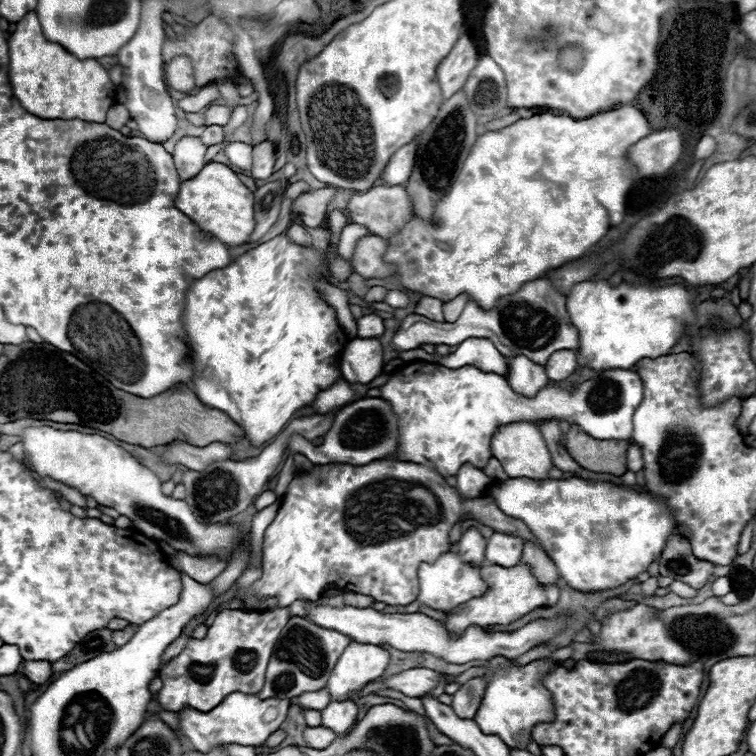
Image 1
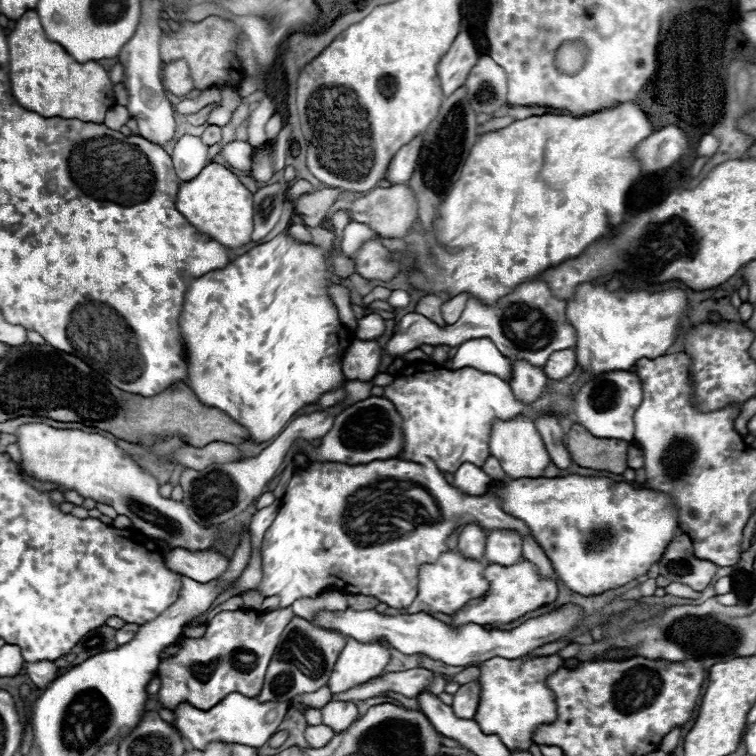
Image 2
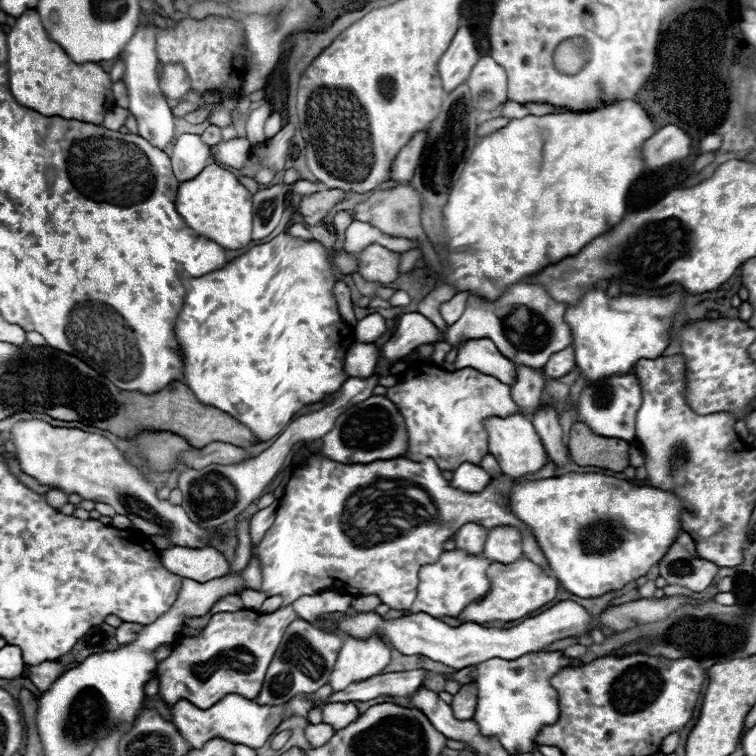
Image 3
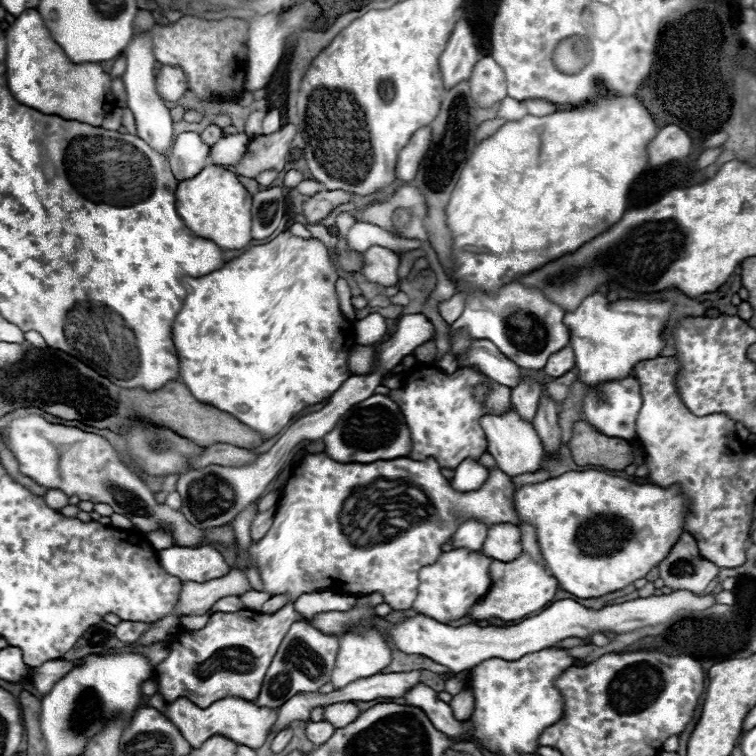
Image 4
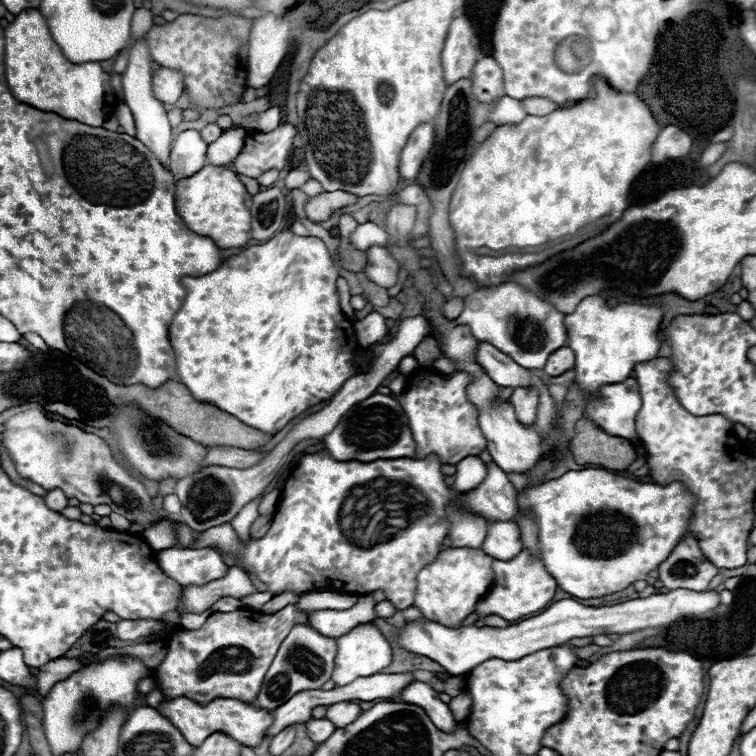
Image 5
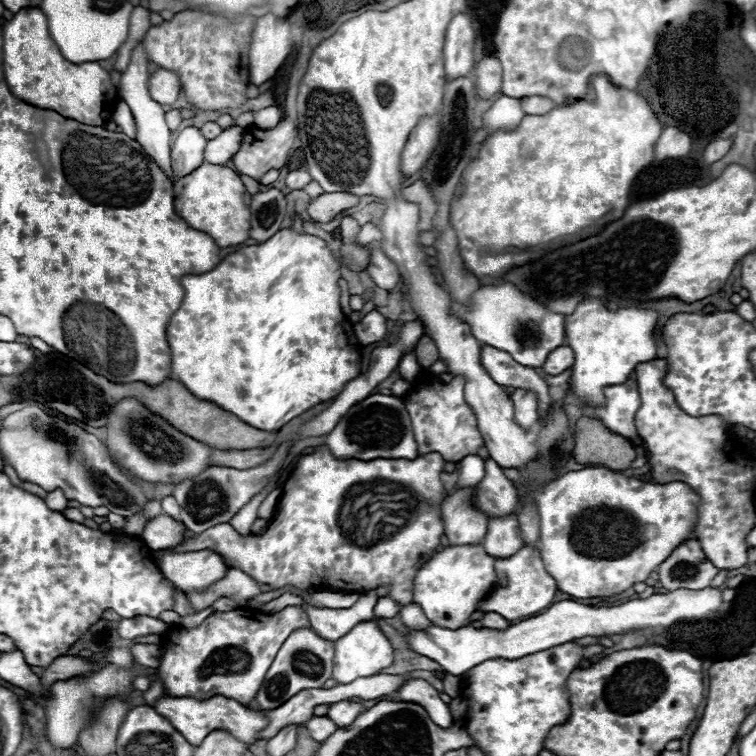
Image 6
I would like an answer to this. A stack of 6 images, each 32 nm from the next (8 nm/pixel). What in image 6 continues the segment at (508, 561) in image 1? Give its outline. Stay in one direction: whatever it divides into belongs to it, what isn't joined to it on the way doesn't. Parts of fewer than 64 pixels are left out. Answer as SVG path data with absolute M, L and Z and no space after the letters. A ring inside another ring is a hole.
M510 514L504 518L490 518L488 532L482 540L484 550L494 558L508 558L522 546L522 530L518 516Z

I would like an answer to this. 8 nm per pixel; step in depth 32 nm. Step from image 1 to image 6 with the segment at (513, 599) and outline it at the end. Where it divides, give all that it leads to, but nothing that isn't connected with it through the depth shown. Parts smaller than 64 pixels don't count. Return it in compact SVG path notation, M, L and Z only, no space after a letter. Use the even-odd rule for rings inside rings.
M522 544L522 548L516 554L512 554L510 558L498 558L494 562L494 570L498 574L498 584L490 592L490 596L484 602L480 602L478 610L496 612L496 614L504 616L506 620L516 620L516 618L538 614L540 610L544 610L552 604L552 598L556 594L556 582L544 570L540 552L534 546Z

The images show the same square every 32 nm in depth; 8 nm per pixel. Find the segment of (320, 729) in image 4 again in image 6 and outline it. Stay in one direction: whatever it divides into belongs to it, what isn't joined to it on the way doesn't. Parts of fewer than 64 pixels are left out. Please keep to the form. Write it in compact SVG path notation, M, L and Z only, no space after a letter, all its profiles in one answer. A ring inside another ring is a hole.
M312 716L310 720L304 722L304 726L316 742L324 742L332 732L338 730L338 726L328 716Z

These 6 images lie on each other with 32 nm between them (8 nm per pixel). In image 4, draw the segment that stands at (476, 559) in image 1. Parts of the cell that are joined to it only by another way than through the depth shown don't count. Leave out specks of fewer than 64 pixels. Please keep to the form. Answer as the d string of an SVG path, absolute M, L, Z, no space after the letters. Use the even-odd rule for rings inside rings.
M464 520L458 524L456 532L450 536L454 548L468 548L468 550L482 550L486 540L488 526L482 520Z

